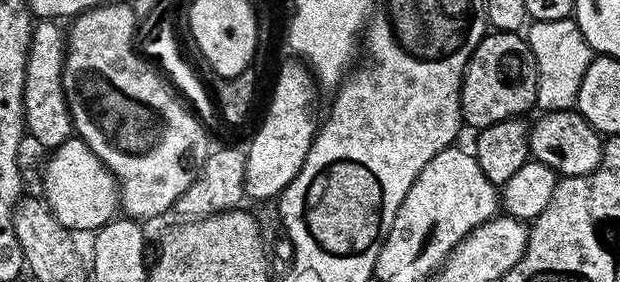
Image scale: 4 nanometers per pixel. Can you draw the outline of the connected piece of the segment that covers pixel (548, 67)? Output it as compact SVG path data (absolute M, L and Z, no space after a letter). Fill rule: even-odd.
M536 20L529 25L528 43L534 61L538 67L538 98L537 107L546 112L564 112L573 109L578 103L580 82L584 78L584 70L588 70L592 59L591 53L566 52L566 35L578 36L578 25L566 20Z

